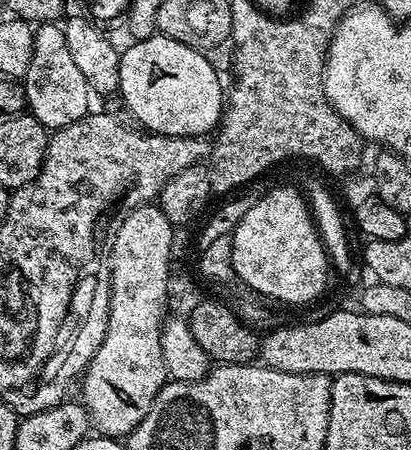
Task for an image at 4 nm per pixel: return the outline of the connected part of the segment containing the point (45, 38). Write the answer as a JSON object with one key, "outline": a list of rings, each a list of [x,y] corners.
{"outline":[[[44,22],[36,28],[34,54],[28,64],[26,79],[23,81],[24,98],[27,111],[49,130],[65,128],[82,117],[89,115],[88,96],[90,89],[86,74],[78,70],[70,46],[66,46],[66,34],[63,27],[56,22]]]}

